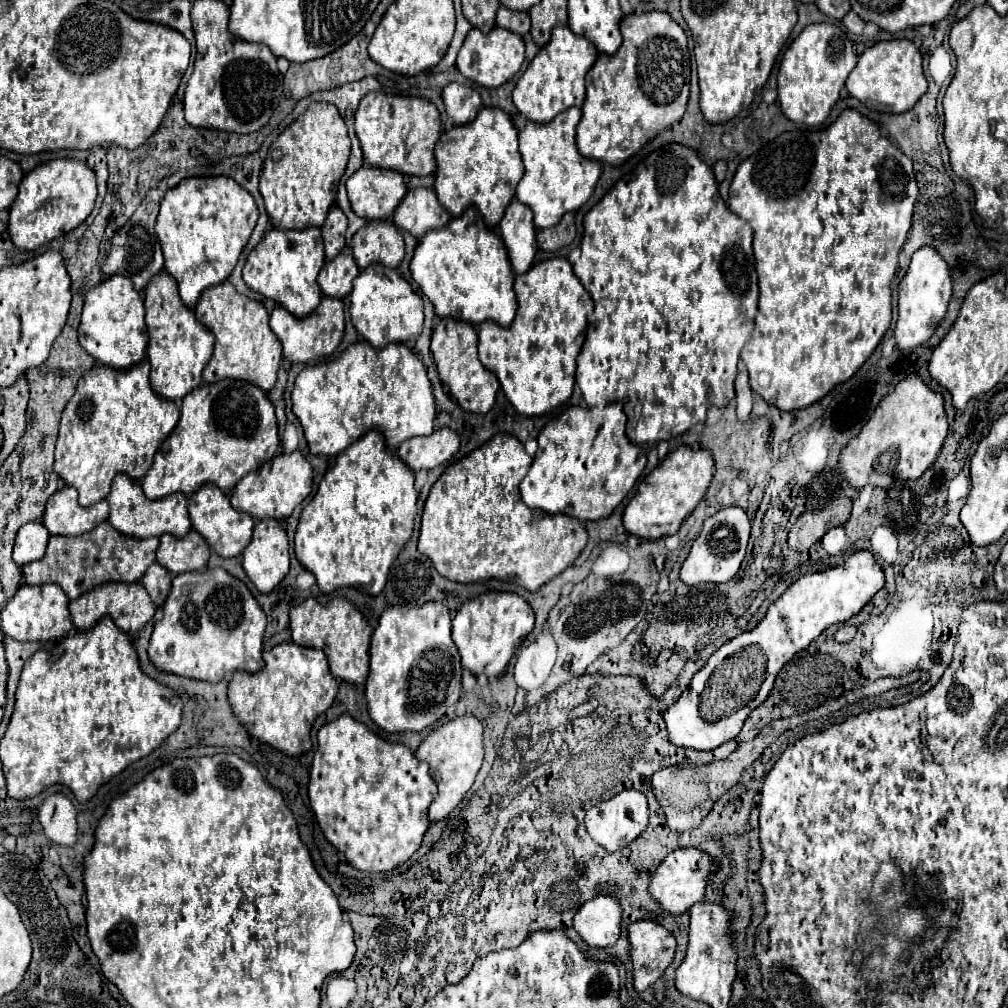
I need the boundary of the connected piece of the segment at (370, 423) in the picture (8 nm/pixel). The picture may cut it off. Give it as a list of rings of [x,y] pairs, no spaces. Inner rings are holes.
[[[367,342],[351,344],[337,360],[307,366],[295,380],[293,388],[293,414],[297,416],[311,454],[337,456],[349,444],[359,440],[367,430],[379,430],[385,436],[387,448],[395,450],[401,442],[415,436],[433,434],[435,396],[427,370],[419,356],[405,344],[389,344],[387,348],[371,348]]]

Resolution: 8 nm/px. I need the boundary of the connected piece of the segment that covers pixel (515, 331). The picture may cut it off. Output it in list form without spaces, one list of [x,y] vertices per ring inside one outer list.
[[[549,258],[529,272],[515,276],[519,300],[517,316],[509,328],[487,320],[479,328],[479,360],[501,382],[501,388],[517,412],[541,416],[565,404],[575,386],[575,358],[585,342],[587,318],[593,298],[573,274],[569,260]]]

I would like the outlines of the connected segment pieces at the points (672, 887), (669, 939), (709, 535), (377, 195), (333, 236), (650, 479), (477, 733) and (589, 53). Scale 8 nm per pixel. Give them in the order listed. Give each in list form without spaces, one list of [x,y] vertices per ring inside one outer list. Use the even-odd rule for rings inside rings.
[[[693,846],[677,848],[671,854],[667,854],[667,858],[661,862],[657,872],[653,874],[653,878],[651,878],[651,894],[659,900],[661,908],[667,908],[667,912],[683,914],[695,902],[703,900],[705,886],[707,886],[709,878],[715,872],[717,872],[717,862],[707,852],[703,852],[699,848],[693,848]]]
[[[637,920],[629,928],[631,960],[635,968],[635,988],[647,990],[675,958],[677,940],[655,920]]]
[[[739,506],[719,510],[717,514],[705,520],[699,538],[693,542],[689,556],[681,566],[679,578],[687,586],[695,586],[701,582],[715,582],[715,584],[729,582],[741,568],[741,562],[747,552],[747,540],[749,540],[749,518],[745,510],[741,510]]]
[[[363,166],[347,180],[347,194],[355,214],[365,220],[383,220],[395,212],[407,186],[395,170]]]
[[[333,204],[327,220],[321,228],[323,244],[325,244],[325,260],[333,260],[345,248],[345,230],[347,230],[347,216]]]
[[[679,446],[675,452],[667,454],[667,458],[637,486],[635,496],[627,504],[623,512],[625,530],[637,538],[651,542],[675,534],[681,522],[695,510],[695,506],[705,496],[713,478],[713,466],[713,456],[703,448],[693,450],[689,446]]]
[[[461,716],[455,720],[445,722],[443,726],[435,728],[417,748],[415,756],[419,760],[429,762],[431,776],[439,786],[439,794],[429,808],[429,820],[439,822],[443,820],[469,792],[475,782],[475,776],[483,764],[483,724],[475,716]]]
[[[555,26],[553,28],[553,36],[551,42],[539,50],[539,54],[535,56],[535,60],[529,64],[529,68],[525,70],[525,74],[519,78],[515,90],[513,90],[513,104],[517,106],[517,110],[527,116],[527,120],[531,122],[541,122],[547,124],[551,122],[559,112],[577,106],[583,106],[585,100],[585,74],[591,70],[591,66],[597,60],[597,48],[583,36],[575,36],[575,32],[571,32],[569,26]]]

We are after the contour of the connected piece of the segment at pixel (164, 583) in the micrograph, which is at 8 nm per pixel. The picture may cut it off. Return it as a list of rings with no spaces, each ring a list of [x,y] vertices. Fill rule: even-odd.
[[[157,562],[151,564],[149,570],[147,570],[147,574],[141,578],[145,590],[149,592],[153,604],[157,608],[163,606],[163,602],[165,602],[169,590],[171,590],[171,580],[173,580],[173,576],[167,570],[163,570],[163,566],[159,566]]]

